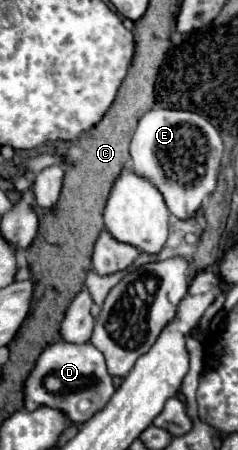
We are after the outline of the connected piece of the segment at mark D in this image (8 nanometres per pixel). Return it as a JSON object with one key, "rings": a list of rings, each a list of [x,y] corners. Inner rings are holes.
{"rings":[[[58,340],[42,350],[32,372],[24,382],[24,408],[36,410],[40,404],[64,410],[74,424],[84,424],[110,400],[112,378],[106,372],[106,360],[92,344],[70,344]]]}

